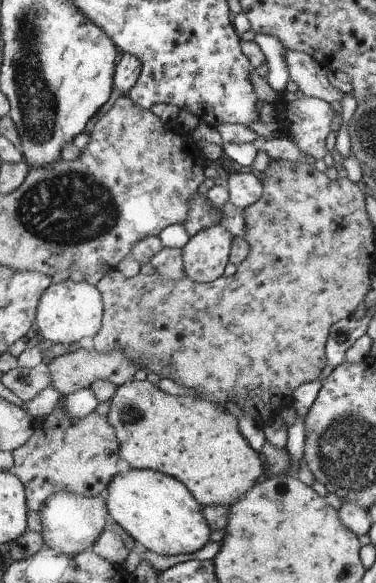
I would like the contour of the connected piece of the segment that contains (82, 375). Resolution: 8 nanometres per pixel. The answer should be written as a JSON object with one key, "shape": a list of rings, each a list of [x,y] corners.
{"shape":[[[82,348],[56,357],[45,368],[51,378],[50,387],[57,390],[64,397],[77,390],[88,388],[94,381],[102,379],[110,379],[110,382],[118,387],[125,385],[130,381],[134,381],[134,374],[137,370],[131,361],[126,358],[124,351],[112,351],[102,354],[96,350],[89,351]]]}

